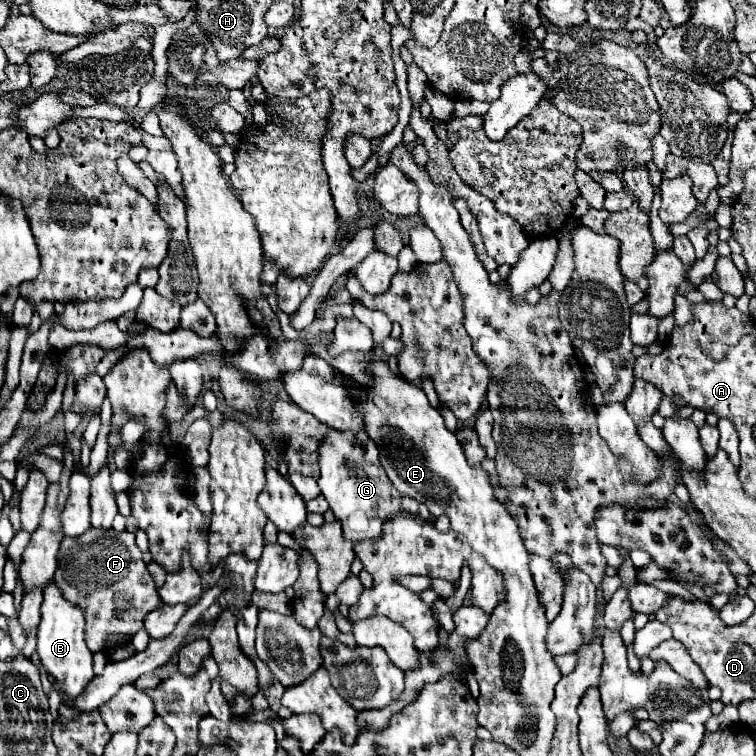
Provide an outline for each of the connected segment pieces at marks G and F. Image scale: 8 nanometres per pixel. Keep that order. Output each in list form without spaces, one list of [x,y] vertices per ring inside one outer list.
[[[331,429],[327,433],[327,439],[323,439],[323,445],[319,447],[321,495],[327,499],[329,509],[341,523],[343,537],[353,545],[379,539],[379,535],[383,533],[383,523],[393,519],[395,513],[401,511],[401,495],[387,479],[387,473],[379,463],[375,443],[369,439],[367,447],[365,441],[367,437],[363,433]]]
[[[91,529],[79,537],[65,537],[61,541],[57,563],[59,563],[59,567],[55,571],[55,581],[63,589],[63,595],[83,609],[83,615],[87,621],[85,641],[93,653],[113,649],[113,647],[109,647],[109,643],[117,643],[117,639],[107,641],[109,635],[135,635],[143,627],[145,615],[149,611],[153,611],[155,607],[163,605],[157,595],[155,583],[147,571],[147,565],[143,563],[143,553],[135,545],[135,535],[129,531],[117,533],[113,529],[109,529],[109,531]]]

